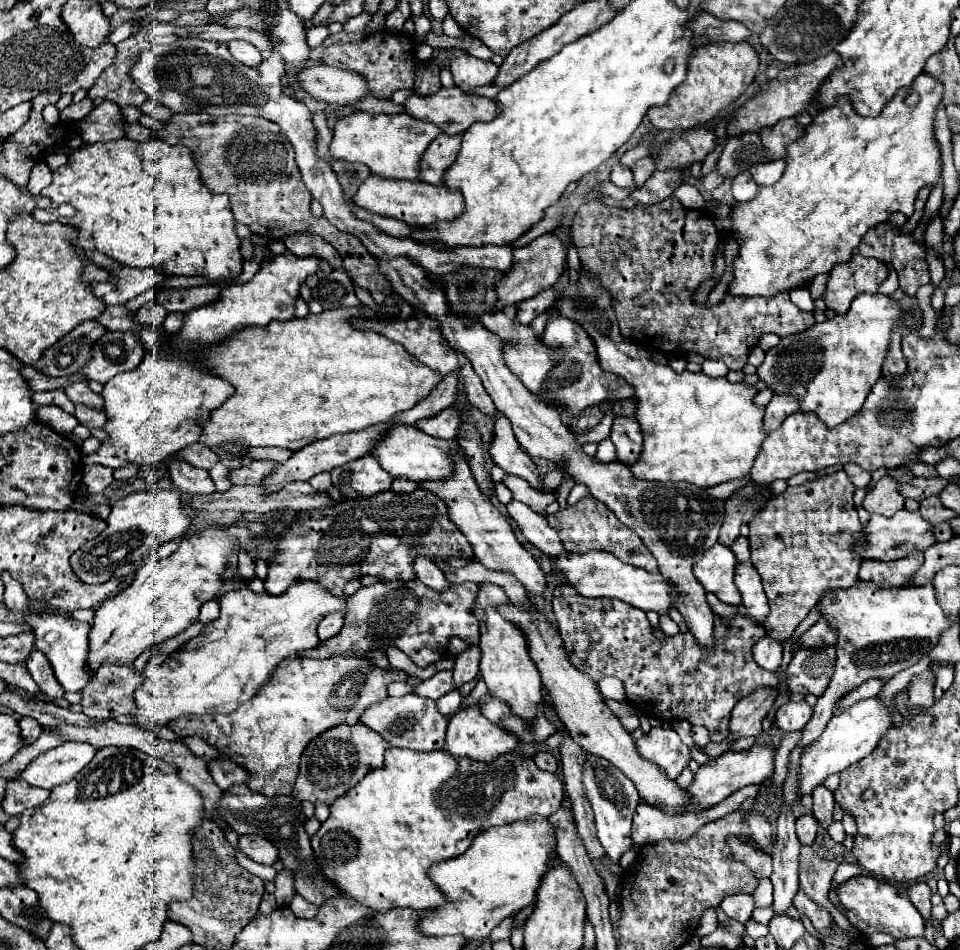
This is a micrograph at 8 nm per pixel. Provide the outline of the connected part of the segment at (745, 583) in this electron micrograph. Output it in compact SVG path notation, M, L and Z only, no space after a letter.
M737 560L735 584L743 596L743 606L747 610L747 616L761 624L767 618L769 606L767 606L767 598L763 592L761 578L759 578L755 566L751 564L751 560L745 560L745 562Z

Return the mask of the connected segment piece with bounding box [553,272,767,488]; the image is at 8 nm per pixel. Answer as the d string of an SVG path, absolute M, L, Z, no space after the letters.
M579 272L577 284L571 284L571 280L565 274L563 278L559 278L553 290L559 294L559 298L555 300L555 310L561 316L579 322L583 330L589 334L589 338L595 340L601 370L619 374L635 388L635 398L637 398L635 418L643 432L643 450L637 462L629 466L629 470L633 472L633 478L659 480L659 482L683 480L699 488L711 488L711 486L749 474L755 462L755 456L759 452L759 446L767 438L767 434L763 432L765 410L753 404L755 390L749 384L745 382L731 384L727 378L709 378L703 372L693 374L685 370L681 374L675 374L671 366L661 366L661 364L655 364L651 358L645 358L645 348L621 336L615 312L611 310L611 294L607 294L607 290L599 286L599 280L595 280L595 274Z

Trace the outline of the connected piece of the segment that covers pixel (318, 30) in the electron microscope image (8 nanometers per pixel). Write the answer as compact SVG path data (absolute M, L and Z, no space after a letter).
M326 26L312 27L307 30L306 40L310 48L316 48L330 35Z

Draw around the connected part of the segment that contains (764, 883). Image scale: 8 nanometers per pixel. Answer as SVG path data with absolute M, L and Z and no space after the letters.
M769 878L759 880L759 886L757 886L757 890L753 894L755 894L755 906L757 908L771 906L771 902L773 902L773 886L771 886Z

